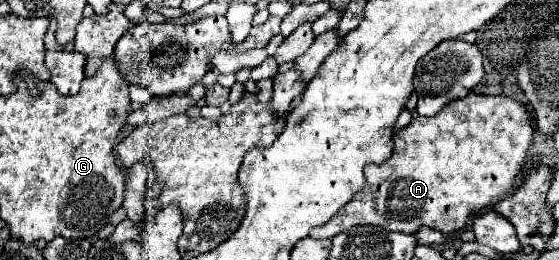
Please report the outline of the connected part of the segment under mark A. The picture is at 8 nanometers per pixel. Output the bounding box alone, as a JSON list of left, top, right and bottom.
[310,94,532,238]

